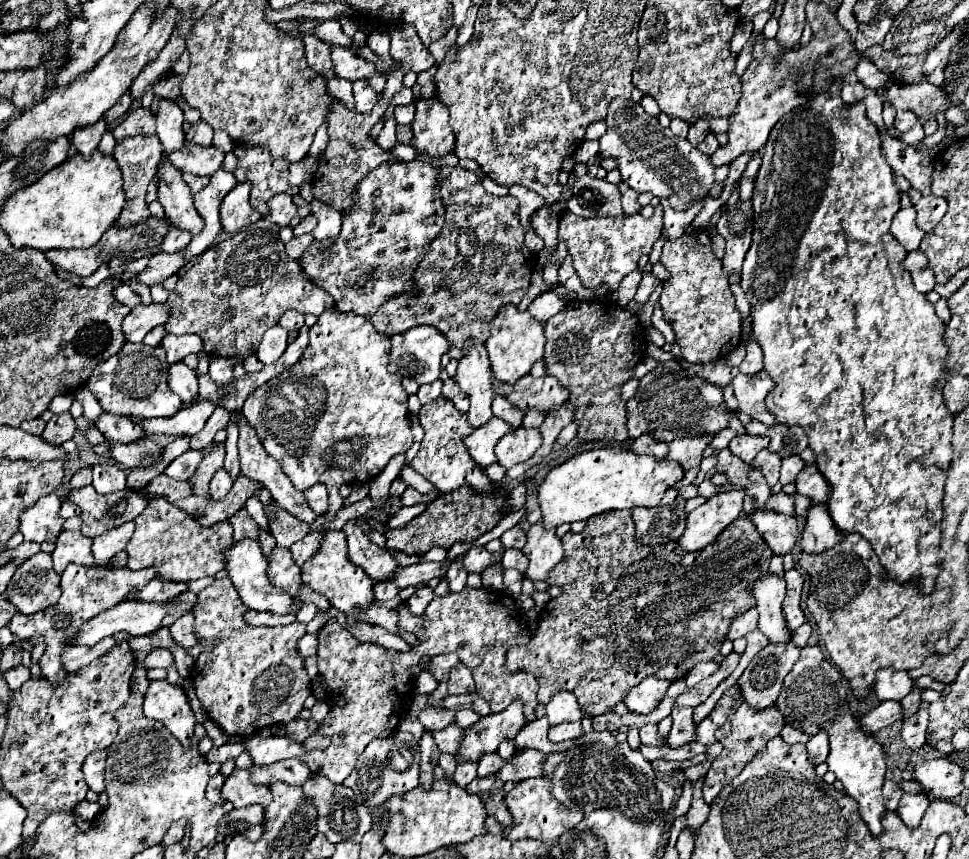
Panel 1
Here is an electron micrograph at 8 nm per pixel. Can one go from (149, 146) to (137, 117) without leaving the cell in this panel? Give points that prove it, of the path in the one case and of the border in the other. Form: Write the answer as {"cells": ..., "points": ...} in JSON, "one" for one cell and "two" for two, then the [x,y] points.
{"cells":"two","points":[[117,141],[125,137],[132,137],[138,135],[155,135]]}

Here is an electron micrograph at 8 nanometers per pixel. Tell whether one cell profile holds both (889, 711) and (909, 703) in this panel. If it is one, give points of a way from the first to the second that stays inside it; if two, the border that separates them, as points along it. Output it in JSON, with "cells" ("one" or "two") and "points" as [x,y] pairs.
{"cells":"two","points":[[900,701],[903,710],[903,719]]}

